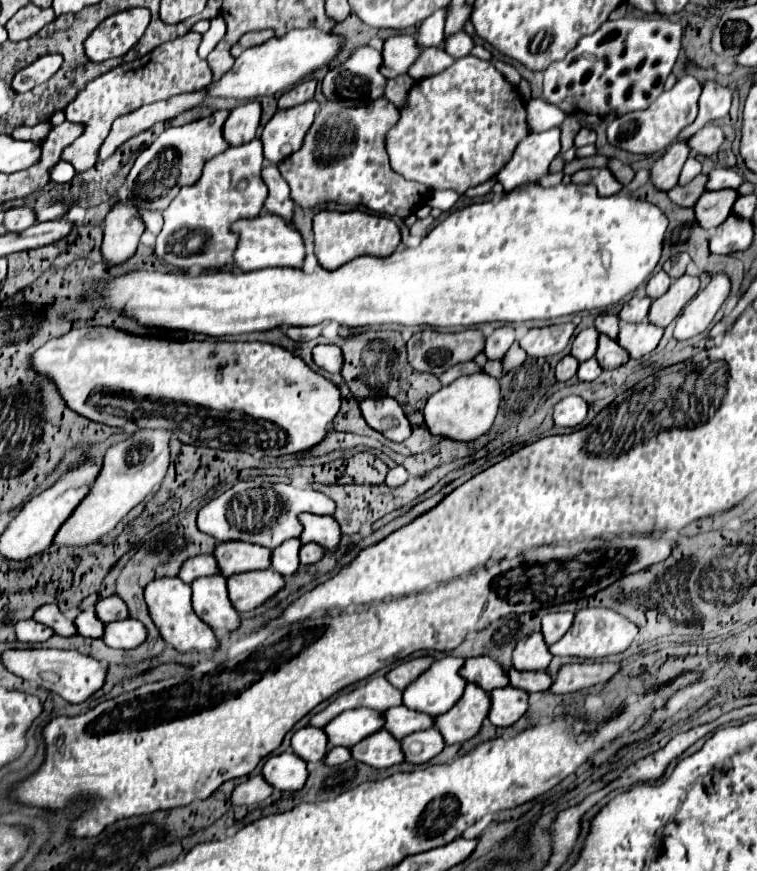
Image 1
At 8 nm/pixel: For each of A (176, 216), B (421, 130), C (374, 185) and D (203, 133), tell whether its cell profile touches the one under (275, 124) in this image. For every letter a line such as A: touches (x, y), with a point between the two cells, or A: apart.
A: touches (263, 155)
B: apart
C: touches (303, 141)
D: apart

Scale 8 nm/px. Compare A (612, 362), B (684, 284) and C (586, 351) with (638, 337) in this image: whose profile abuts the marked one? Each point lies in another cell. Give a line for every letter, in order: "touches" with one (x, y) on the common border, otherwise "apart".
A: touches (623, 347)
B: touches (654, 324)
C: apart

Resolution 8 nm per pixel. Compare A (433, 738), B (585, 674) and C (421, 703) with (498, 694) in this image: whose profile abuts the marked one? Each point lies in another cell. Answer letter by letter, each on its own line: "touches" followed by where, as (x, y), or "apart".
A: apart
B: apart
C: apart

